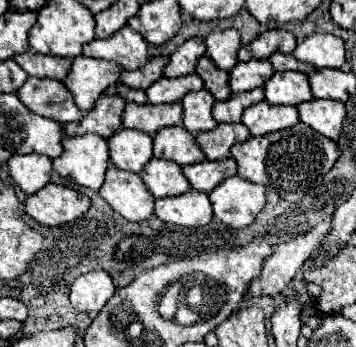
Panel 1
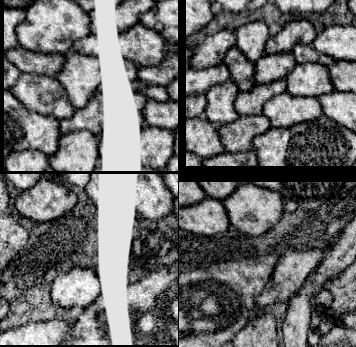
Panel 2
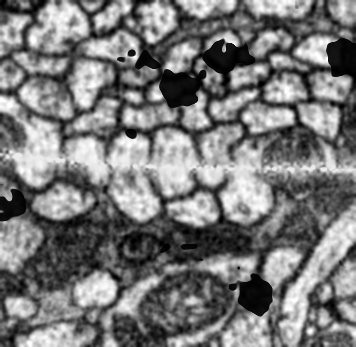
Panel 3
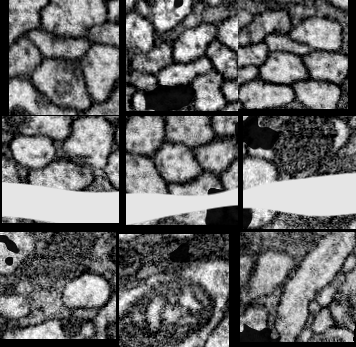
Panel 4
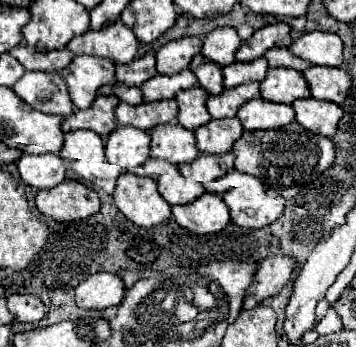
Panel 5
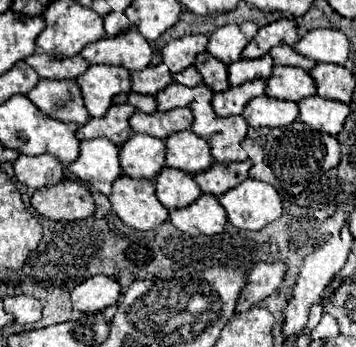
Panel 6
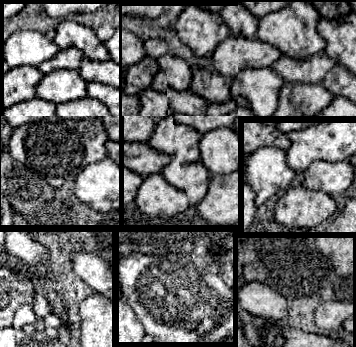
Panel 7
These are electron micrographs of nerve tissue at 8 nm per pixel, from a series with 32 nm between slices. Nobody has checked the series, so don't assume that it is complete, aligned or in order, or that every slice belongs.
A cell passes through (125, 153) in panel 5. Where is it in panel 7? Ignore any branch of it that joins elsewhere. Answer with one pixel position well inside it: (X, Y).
(220, 150)

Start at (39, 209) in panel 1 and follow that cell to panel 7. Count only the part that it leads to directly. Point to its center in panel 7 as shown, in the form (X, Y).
(301, 208)

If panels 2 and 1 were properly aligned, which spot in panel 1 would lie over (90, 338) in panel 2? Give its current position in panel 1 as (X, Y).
(103, 341)

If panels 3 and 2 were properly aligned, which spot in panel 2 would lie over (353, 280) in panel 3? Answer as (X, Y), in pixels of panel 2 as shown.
(355, 288)

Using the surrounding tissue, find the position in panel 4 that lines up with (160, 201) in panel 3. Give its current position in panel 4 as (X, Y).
(163, 183)

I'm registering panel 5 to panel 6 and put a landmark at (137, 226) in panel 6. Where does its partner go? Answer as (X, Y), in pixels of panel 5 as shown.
(141, 224)

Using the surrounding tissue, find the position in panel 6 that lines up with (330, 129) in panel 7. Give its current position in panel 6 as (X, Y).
(37, 120)

